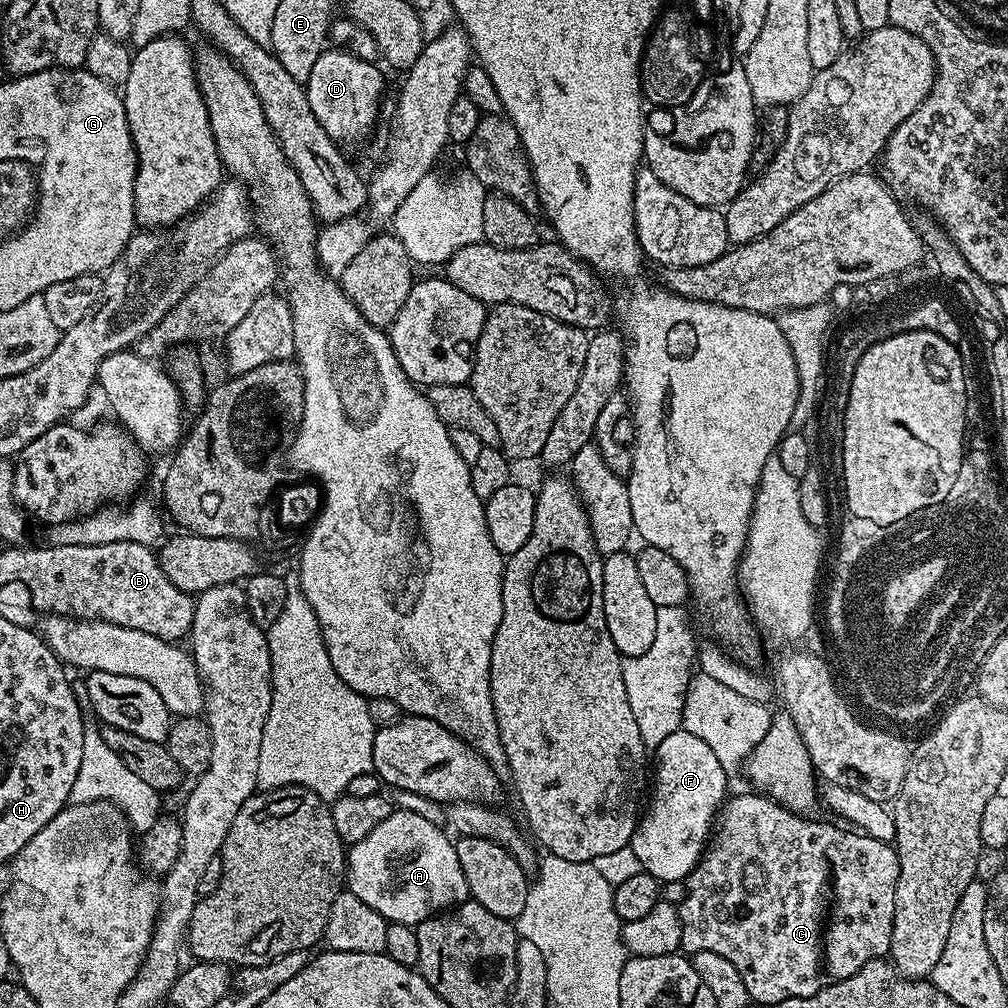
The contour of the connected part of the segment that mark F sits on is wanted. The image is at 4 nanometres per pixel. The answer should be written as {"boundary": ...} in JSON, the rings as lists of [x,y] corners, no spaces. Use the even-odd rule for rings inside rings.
{"boundary":[[[683,727],[654,749],[654,783],[631,842],[643,871],[664,884],[687,881],[710,843],[714,821],[730,792],[729,783],[714,750]]]}

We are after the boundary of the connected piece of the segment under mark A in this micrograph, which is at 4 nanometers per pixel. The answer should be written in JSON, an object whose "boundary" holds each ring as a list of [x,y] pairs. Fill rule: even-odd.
{"boundary":[[[394,810],[385,821],[374,826],[362,842],[351,845],[346,852],[346,888],[354,893],[370,910],[378,910],[389,924],[418,925],[457,904],[469,899],[466,874],[458,862],[455,843],[441,826],[428,822],[421,814]]]}

